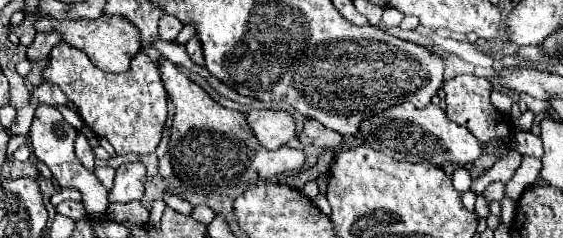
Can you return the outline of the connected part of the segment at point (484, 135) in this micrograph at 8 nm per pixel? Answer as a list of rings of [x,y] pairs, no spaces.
[[[470,73],[466,75],[456,75],[454,79],[446,81],[444,85],[444,93],[446,93],[446,115],[458,123],[470,129],[470,133],[474,133],[474,137],[478,137],[478,141],[482,141],[482,145],[488,145],[490,141],[498,141],[498,143],[510,143],[512,131],[510,131],[510,119],[508,115],[500,113],[492,103],[490,103],[490,91],[492,85],[488,79],[480,79],[474,77]]]

